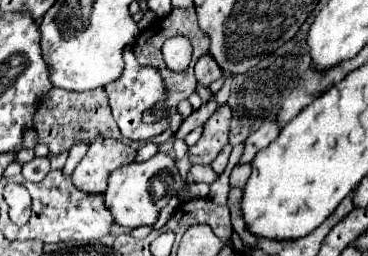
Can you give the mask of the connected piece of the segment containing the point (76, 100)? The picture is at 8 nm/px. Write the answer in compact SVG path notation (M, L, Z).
M102 87L92 89L92 91L82 91L82 93L64 91L64 89L52 89L52 91L44 93L40 97L40 103L34 113L34 129L38 133L38 141L46 143L50 147L52 155L70 151L70 147L74 143L80 143L80 141L94 143L96 139L118 139L118 141L130 145L132 149L140 149L144 145L144 143L134 143L134 141L128 141L126 137L122 137L112 111L110 111L106 91Z

